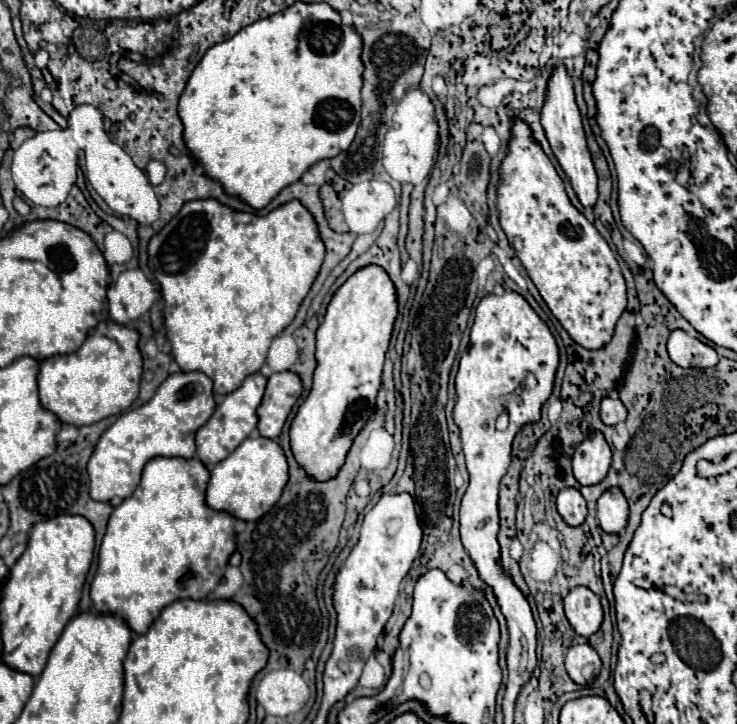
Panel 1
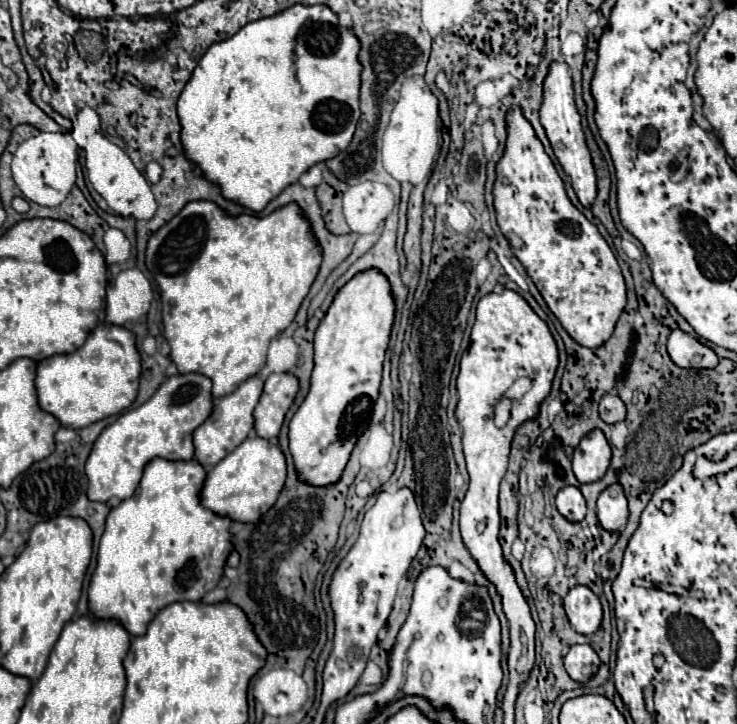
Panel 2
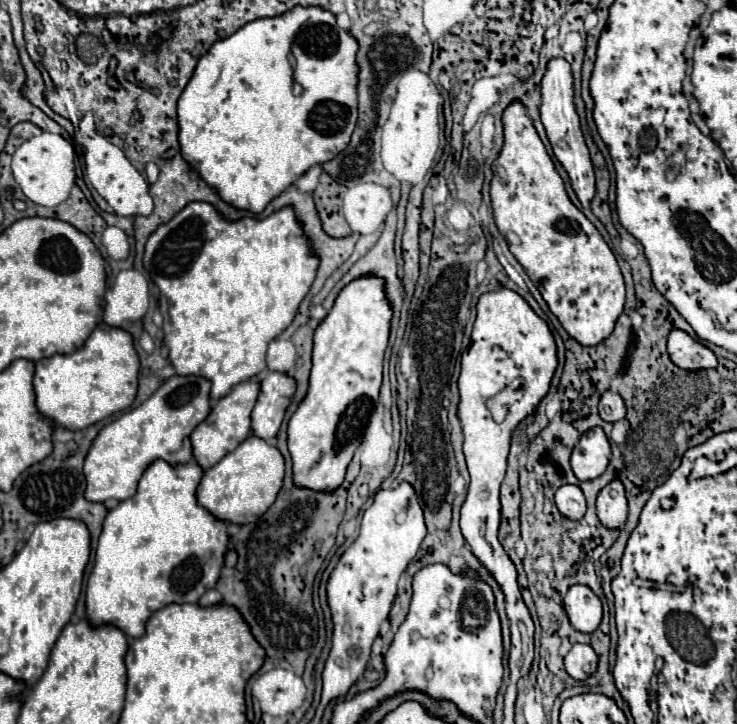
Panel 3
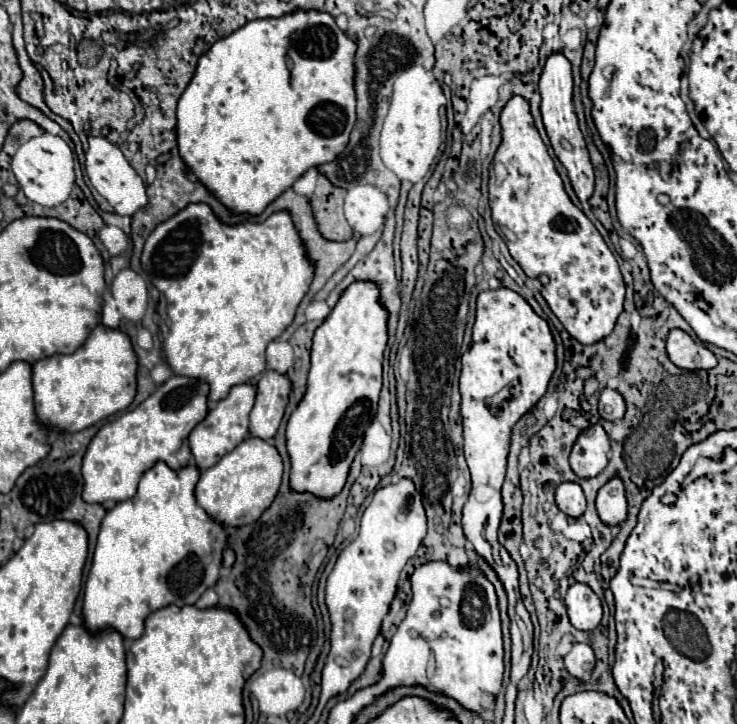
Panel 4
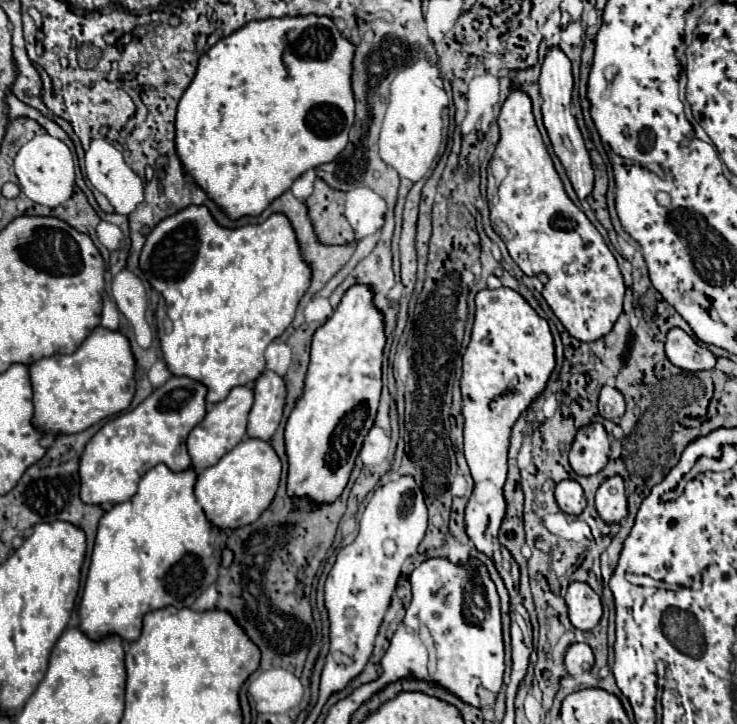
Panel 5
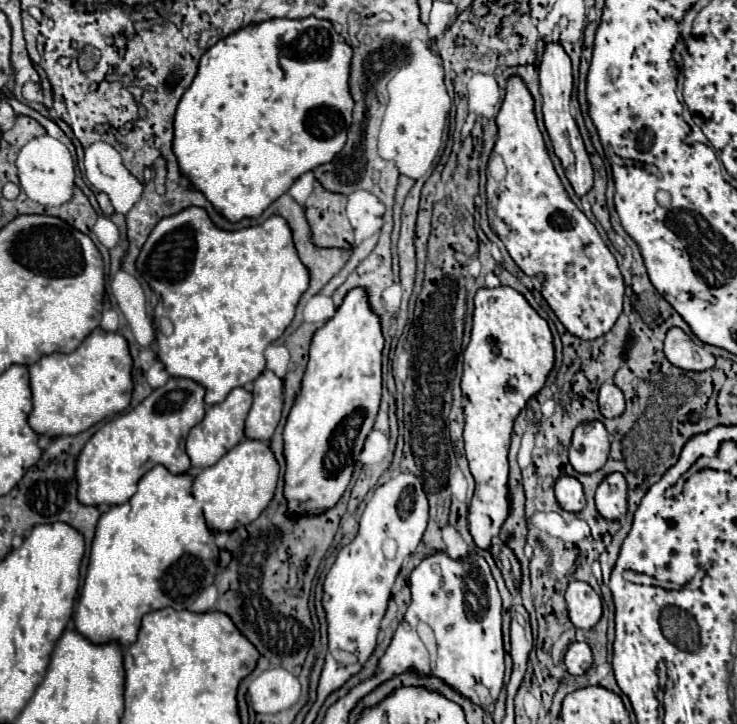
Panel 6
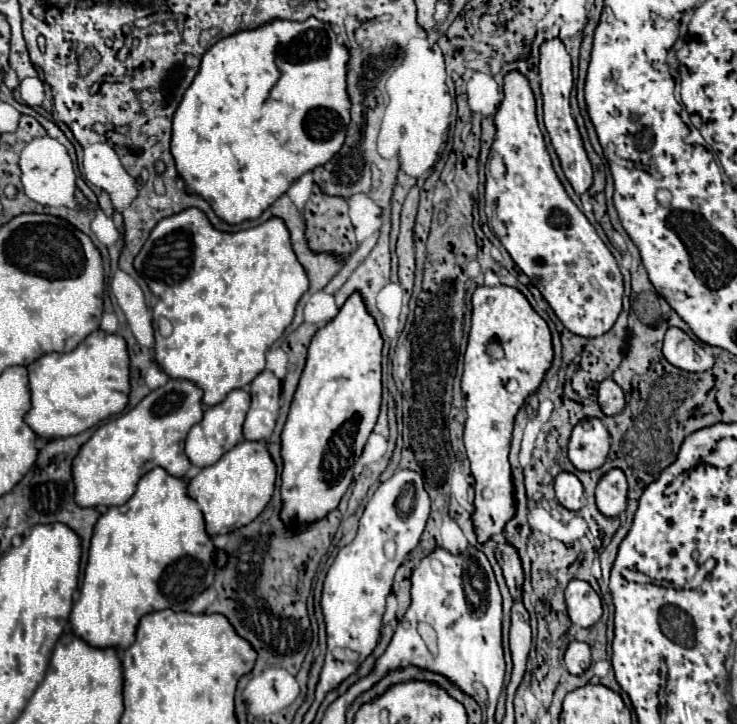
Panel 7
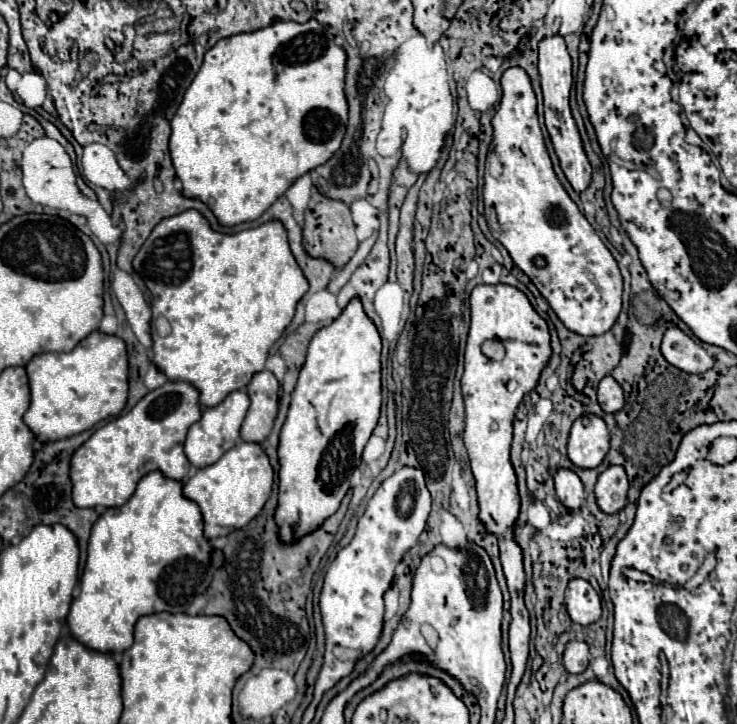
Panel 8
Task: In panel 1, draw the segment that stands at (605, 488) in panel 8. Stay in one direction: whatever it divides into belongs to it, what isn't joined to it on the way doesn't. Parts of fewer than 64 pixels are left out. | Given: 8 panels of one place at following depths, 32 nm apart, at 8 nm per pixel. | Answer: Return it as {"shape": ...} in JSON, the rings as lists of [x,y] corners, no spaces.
{"shape":[[[618,488],[606,490],[598,498],[598,524],[608,534],[620,534],[628,522],[628,502]]]}

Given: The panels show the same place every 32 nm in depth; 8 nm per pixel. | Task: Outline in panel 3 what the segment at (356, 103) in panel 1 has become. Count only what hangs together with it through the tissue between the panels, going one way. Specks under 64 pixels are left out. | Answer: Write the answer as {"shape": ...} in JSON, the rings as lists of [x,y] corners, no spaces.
{"shape":[[[294,6],[292,10],[280,16],[252,20],[250,24],[242,26],[232,36],[214,42],[210,50],[198,60],[198,66],[192,78],[186,84],[178,100],[178,126],[180,126],[178,140],[182,146],[182,156],[186,156],[186,162],[192,164],[200,172],[202,180],[206,180],[208,184],[214,184],[214,188],[222,192],[222,200],[234,204],[236,208],[260,214],[268,206],[268,202],[274,200],[274,196],[278,196],[290,184],[294,184],[298,176],[302,176],[310,166],[332,160],[348,146],[356,120],[358,120],[358,72],[360,68],[356,62],[356,52],[358,52],[358,40],[348,30],[336,26],[336,16],[330,10],[324,10],[320,6],[308,6],[308,8]]]}

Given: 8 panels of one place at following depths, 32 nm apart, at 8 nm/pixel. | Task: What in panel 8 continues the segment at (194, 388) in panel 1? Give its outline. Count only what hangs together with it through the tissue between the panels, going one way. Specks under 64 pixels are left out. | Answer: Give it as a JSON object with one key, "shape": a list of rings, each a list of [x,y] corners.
{"shape":[[[168,380],[164,386],[148,392],[130,412],[98,428],[74,452],[74,460],[70,462],[74,504],[78,508],[122,506],[134,494],[138,480],[152,470],[162,470],[168,478],[182,482],[190,470],[184,454],[186,432],[200,416],[200,392],[188,382]]]}

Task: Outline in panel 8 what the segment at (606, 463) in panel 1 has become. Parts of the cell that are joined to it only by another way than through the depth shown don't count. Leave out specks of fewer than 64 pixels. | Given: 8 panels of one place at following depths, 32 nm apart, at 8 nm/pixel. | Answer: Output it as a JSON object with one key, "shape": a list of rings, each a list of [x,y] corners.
{"shape":[[[586,414],[578,418],[568,438],[568,458],[576,468],[590,470],[602,464],[610,450],[610,434],[602,418]]]}

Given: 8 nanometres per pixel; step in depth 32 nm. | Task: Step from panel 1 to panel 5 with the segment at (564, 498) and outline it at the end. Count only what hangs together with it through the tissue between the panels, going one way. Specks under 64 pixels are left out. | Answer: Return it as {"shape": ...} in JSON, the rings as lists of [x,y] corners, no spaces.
{"shape":[[[562,480],[556,486],[556,502],[562,512],[572,514],[572,516],[580,516],[586,508],[586,498],[582,492],[582,486],[574,480]]]}

